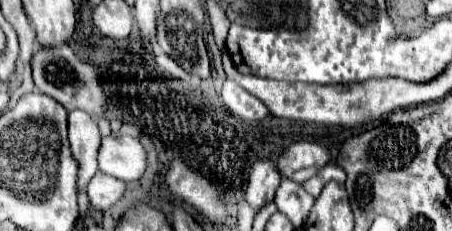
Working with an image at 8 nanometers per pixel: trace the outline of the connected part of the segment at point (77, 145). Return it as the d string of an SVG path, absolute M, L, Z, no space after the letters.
M74 110L68 114L68 140L72 146L72 154L80 162L80 180L78 188L86 186L88 180L98 170L98 148L100 148L100 130L94 118L90 118L82 110Z

